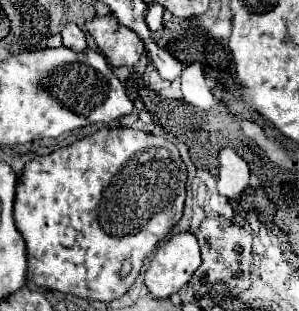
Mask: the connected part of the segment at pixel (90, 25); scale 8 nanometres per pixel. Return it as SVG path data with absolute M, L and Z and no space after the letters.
M109 16L93 18L85 26L111 66L133 66L145 52L141 38Z

